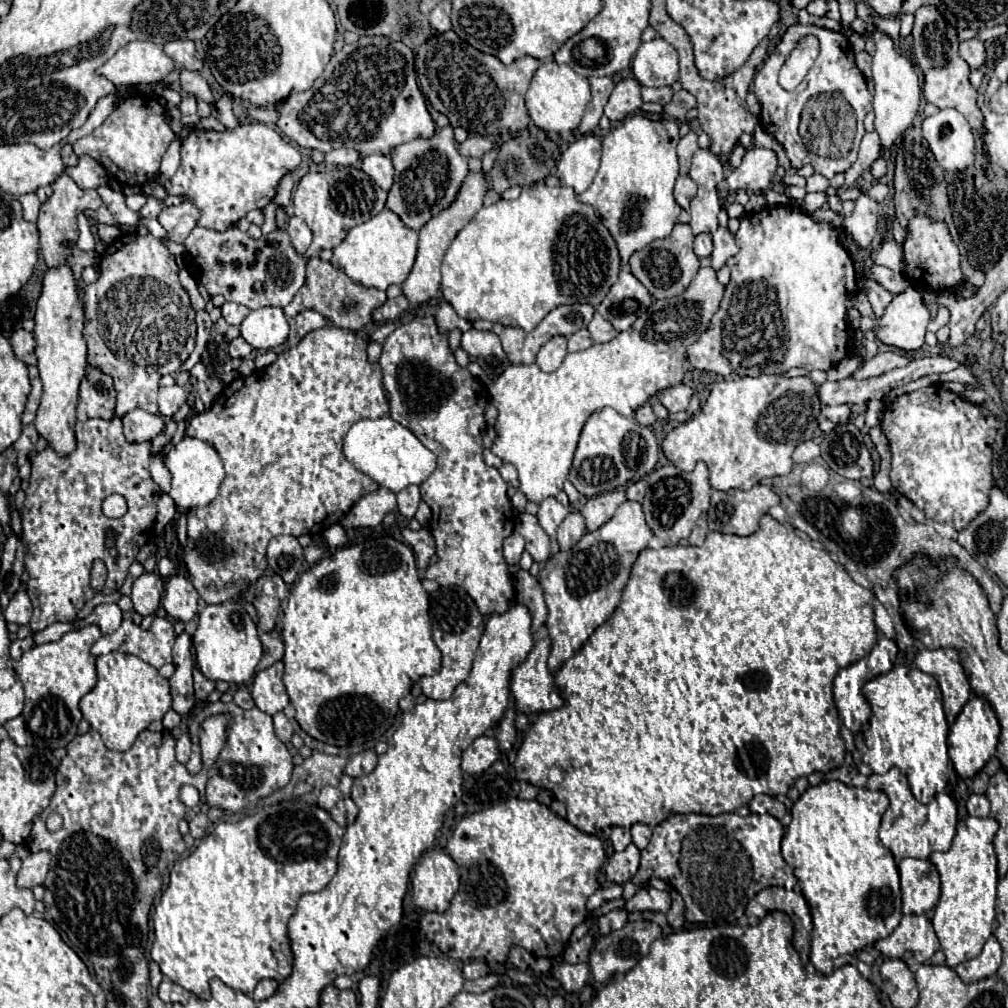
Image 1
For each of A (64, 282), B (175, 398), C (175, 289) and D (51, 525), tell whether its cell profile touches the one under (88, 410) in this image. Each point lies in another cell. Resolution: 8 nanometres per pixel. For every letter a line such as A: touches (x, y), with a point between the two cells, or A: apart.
A: touches (78, 391)
B: apart
C: touches (112, 380)
D: touches (95, 417)

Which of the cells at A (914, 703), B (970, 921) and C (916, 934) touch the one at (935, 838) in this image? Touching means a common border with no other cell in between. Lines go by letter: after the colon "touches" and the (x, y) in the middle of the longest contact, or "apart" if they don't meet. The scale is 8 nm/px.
A: touches (910, 787)
B: touches (950, 845)
C: apart

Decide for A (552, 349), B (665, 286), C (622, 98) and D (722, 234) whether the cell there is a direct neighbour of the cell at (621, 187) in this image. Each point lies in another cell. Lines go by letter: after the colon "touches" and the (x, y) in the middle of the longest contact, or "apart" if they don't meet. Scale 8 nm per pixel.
A: apart
B: touches (651, 242)
C: touches (626, 117)
D: apart

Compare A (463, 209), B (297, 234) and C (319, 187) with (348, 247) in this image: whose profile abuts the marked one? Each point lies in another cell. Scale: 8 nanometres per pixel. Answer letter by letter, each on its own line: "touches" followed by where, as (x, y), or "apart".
A: touches (414, 259)
B: apart
C: touches (358, 224)

